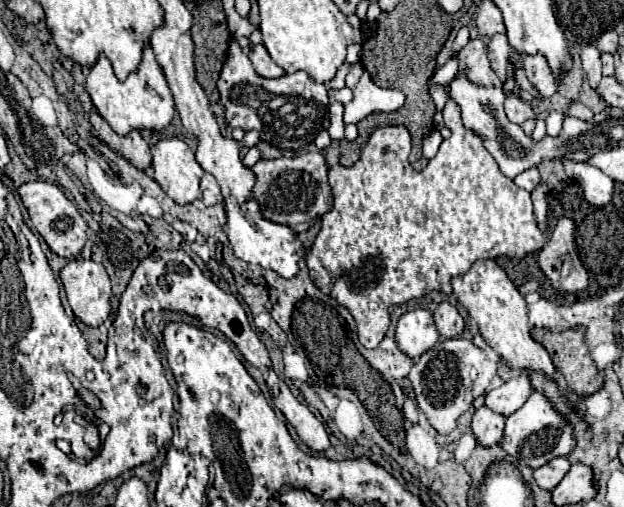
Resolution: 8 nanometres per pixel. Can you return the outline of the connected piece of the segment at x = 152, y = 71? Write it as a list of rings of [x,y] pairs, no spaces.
[[[151,45],[143,47],[143,59],[139,69],[129,73],[125,81],[119,81],[113,73],[113,67],[105,55],[99,55],[97,63],[91,67],[87,75],[87,93],[99,115],[111,125],[111,129],[119,135],[127,135],[133,129],[151,129],[159,131],[167,127],[173,119],[173,95],[167,84],[163,71],[155,59]]]

